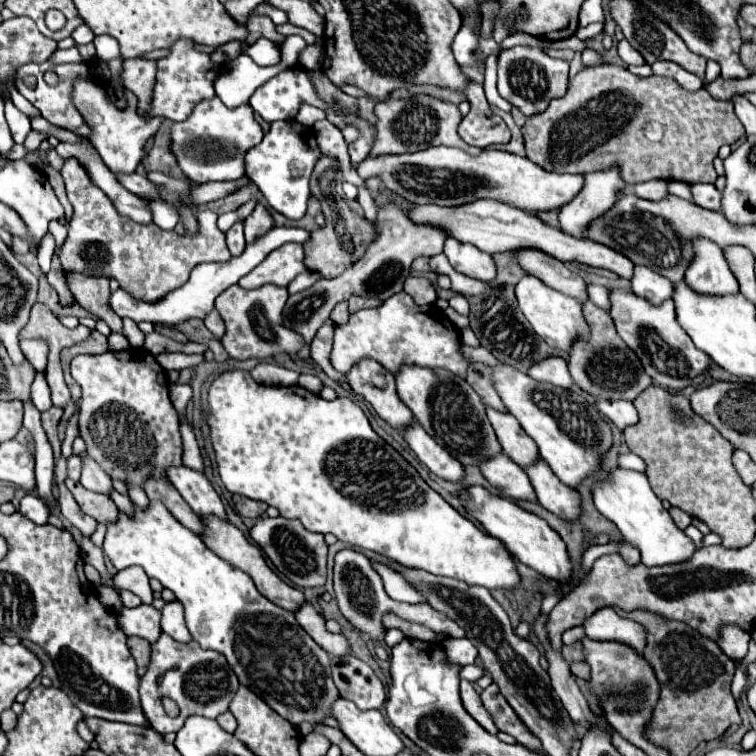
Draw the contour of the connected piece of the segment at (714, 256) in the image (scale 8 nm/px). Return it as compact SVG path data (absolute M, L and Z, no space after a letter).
M704 238L694 242L696 258L684 276L684 282L690 290L702 296L724 296L738 294L738 280L732 276L722 250Z

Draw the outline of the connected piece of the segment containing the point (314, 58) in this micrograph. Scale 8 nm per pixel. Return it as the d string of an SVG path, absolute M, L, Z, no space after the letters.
M308 46L304 52L300 52L298 62L306 70L320 70L322 58L324 58L324 50L320 46Z

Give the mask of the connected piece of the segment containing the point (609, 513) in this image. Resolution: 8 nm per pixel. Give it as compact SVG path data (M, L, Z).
M618 468L614 470L612 478L606 482L600 482L592 488L594 492L594 504L596 508L608 518L612 520L620 534L622 540L618 542L608 542L608 544L598 544L586 550L584 554L584 562L582 562L582 572L590 570L594 560L608 554L608 552L616 552L620 550L622 544L630 544L634 548L640 550L640 562L644 566L668 566L668 564L682 564L686 560L692 558L692 554L698 550L696 544L674 524L672 516L668 514L668 510L662 506L660 498L652 492L646 474L642 472L634 472L634 470L624 470Z

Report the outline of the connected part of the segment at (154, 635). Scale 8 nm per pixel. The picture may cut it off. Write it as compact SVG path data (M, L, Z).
M140 604L138 608L124 608L118 612L120 628L126 636L140 636L154 644L162 630L160 630L160 610L150 604Z

